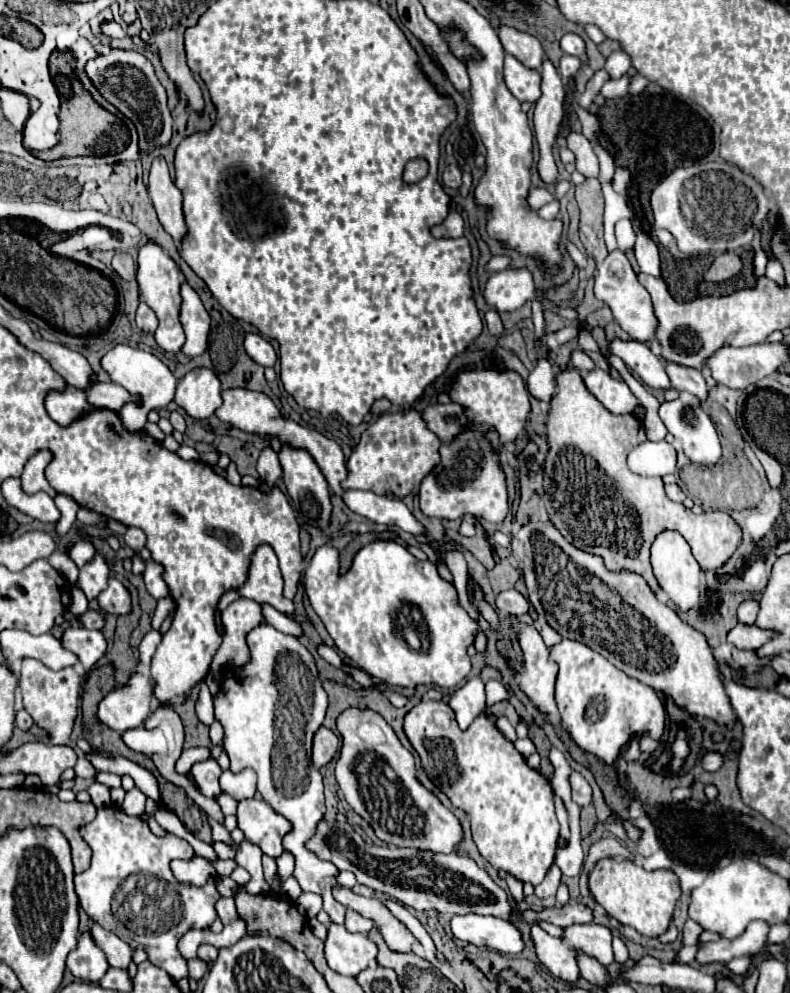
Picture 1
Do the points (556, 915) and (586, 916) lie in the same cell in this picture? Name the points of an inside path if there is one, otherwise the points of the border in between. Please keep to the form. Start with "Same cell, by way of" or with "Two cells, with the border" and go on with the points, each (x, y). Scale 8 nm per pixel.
Same cell, by way of (578, 915)

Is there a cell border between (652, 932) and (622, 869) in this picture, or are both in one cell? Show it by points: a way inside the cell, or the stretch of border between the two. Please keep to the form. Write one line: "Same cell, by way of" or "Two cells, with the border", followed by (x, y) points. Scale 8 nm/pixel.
Same cell, by way of (634, 903)

